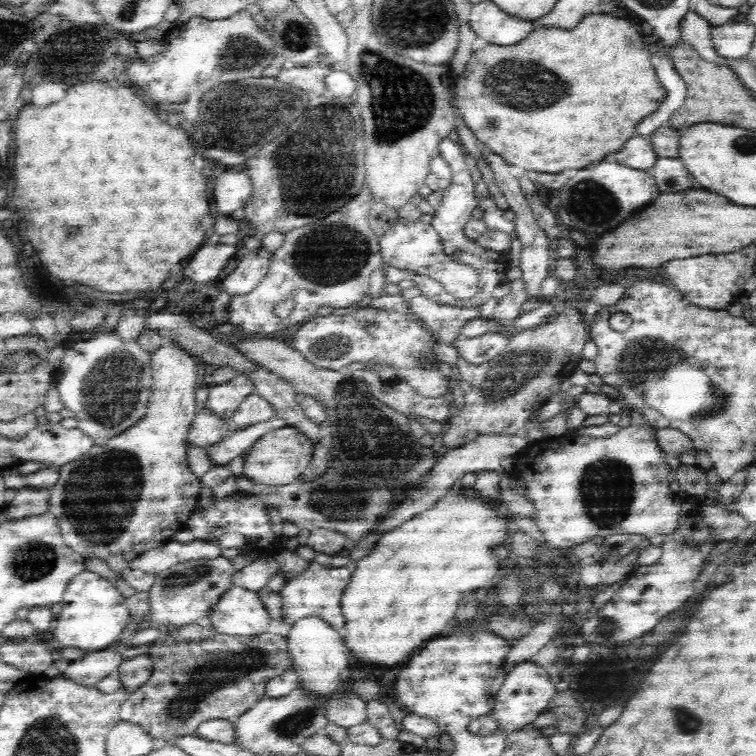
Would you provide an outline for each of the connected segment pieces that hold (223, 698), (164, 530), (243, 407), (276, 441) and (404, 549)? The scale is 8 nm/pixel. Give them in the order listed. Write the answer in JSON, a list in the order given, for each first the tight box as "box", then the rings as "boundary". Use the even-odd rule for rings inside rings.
[{"box":[119,631,293,751],"boundary":[[[269,631],[255,637],[233,637],[218,633],[210,640],[192,644],[174,642],[168,634],[166,638],[158,638],[144,650],[150,650],[149,657],[154,660],[154,670],[151,677],[122,703],[119,717],[122,722],[136,724],[142,731],[150,734],[156,743],[154,751],[161,749],[163,745],[173,744],[182,736],[196,736],[198,728],[208,720],[222,719],[236,726],[242,714],[266,697],[269,680],[293,670],[287,637]]]},{"box":[49,341,202,572],"boundary":[[[166,341],[164,344],[151,356],[150,358],[150,379],[152,380],[151,385],[151,396],[150,401],[146,404],[146,414],[144,418],[140,418],[134,426],[130,426],[124,432],[110,438],[108,442],[102,444],[95,444],[90,448],[87,453],[84,453],[80,458],[72,460],[66,464],[62,464],[58,470],[58,480],[54,483],[52,488],[49,488],[49,508],[50,513],[52,513],[57,519],[60,528],[60,534],[66,542],[66,546],[70,546],[76,554],[84,556],[84,558],[102,558],[110,570],[116,570],[116,572],[121,572],[124,570],[134,558],[138,558],[140,554],[144,554],[146,550],[152,550],[156,546],[162,544],[162,538],[164,542],[168,542],[168,538],[182,530],[182,526],[186,524],[186,520],[192,516],[192,512],[196,510],[196,504],[198,504],[198,498],[200,498],[200,492],[202,491],[201,479],[194,474],[188,463],[186,462],[187,454],[187,442],[189,437],[189,430],[194,417],[196,416],[198,408],[195,402],[195,383],[198,381],[196,376],[196,367],[199,360],[191,354],[186,353],[185,350],[178,349],[176,345],[172,345],[172,341]]]},{"box":[230,393,275,430],"boundary":[[[257,393],[250,394],[246,400],[234,411],[230,418],[232,428],[242,430],[246,427],[252,426],[271,419],[275,416],[272,405],[268,403],[263,397]]]},{"box":[242,427,313,486],"boundary":[[[282,427],[263,434],[258,440],[251,446],[251,448],[245,454],[245,462],[243,465],[242,476],[250,478],[253,484],[266,484],[266,486],[286,486],[292,484],[294,481],[298,481],[300,474],[306,470],[306,467],[310,464],[313,457],[312,443],[306,438],[305,434],[298,431],[294,427]]]},{"box":[342,486,508,666],"boundary":[[[454,486],[452,492],[432,510],[386,534],[374,552],[358,562],[352,582],[342,595],[342,612],[346,616],[344,642],[352,650],[351,654],[362,662],[394,666],[410,656],[422,642],[436,636],[444,626],[445,632],[460,602],[482,587],[492,590],[500,580],[502,564],[494,550],[506,544],[508,532],[506,516],[500,516],[498,510],[488,506],[484,500],[464,498],[460,494],[460,486]]]}]

